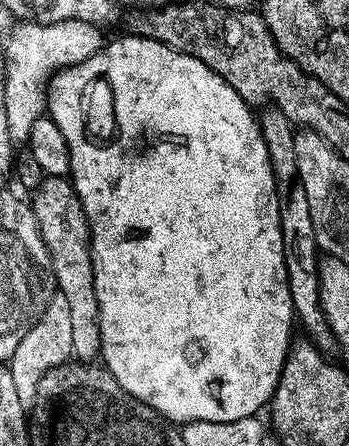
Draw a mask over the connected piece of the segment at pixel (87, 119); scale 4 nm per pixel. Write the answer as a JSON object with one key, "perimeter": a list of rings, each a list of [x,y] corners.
{"perimeter":[[[127,36],[128,38],[116,38],[103,47],[101,53],[90,56],[73,66],[66,66],[53,76],[48,84],[46,95],[46,110],[52,118],[54,124],[64,133],[69,148],[70,160],[70,181],[72,187],[78,192],[82,200],[82,208],[86,212],[88,227],[92,233],[92,263],[94,264],[94,292],[98,292],[98,308],[100,309],[100,327],[102,328],[102,344],[100,353],[102,362],[106,369],[138,400],[145,402],[150,408],[157,410],[165,420],[173,424],[183,424],[186,422],[229,422],[230,420],[242,420],[259,415],[260,409],[267,407],[272,400],[272,394],[276,391],[278,380],[282,376],[284,362],[288,358],[288,352],[293,345],[292,326],[294,330],[294,311],[290,300],[290,284],[288,283],[288,273],[286,272],[286,260],[284,259],[284,245],[282,244],[282,230],[280,229],[280,217],[278,216],[278,192],[274,184],[274,172],[270,168],[270,160],[267,158],[266,140],[262,140],[262,132],[257,115],[253,107],[222,80],[202,60],[194,56],[186,56],[166,44],[162,44],[153,38],[141,38],[139,36]]]}

